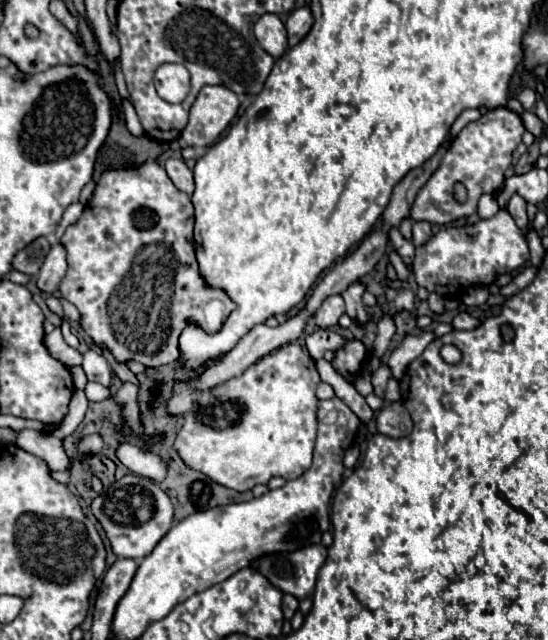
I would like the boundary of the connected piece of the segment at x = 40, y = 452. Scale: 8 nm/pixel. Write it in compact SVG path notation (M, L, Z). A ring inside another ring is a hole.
M24 428L24 430L16 432L16 444L22 450L46 460L54 472L60 472L60 470L70 466L66 452L62 448L62 440L52 436L52 434L44 434L44 432Z

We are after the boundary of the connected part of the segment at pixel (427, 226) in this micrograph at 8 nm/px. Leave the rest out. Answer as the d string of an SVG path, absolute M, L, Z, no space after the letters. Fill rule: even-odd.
M414 222L412 224L412 244L422 246L432 236L432 224L430 222Z

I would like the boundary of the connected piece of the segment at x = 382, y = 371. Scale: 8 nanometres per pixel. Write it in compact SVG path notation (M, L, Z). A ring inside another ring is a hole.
M380 366L374 374L372 374L372 386L374 386L374 394L378 398L384 400L384 390L386 390L386 382L390 380L390 370L388 366Z

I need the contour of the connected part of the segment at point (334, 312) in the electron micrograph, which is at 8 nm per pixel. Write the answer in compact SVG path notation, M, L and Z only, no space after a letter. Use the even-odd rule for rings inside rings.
M330 296L318 308L314 320L320 328L332 328L338 324L338 318L344 314L344 300L342 296Z

